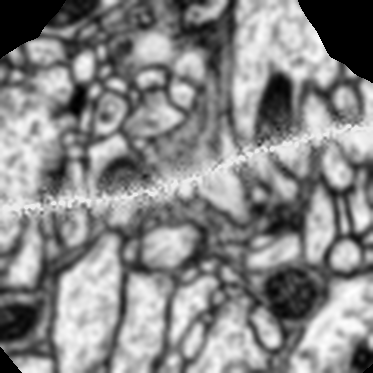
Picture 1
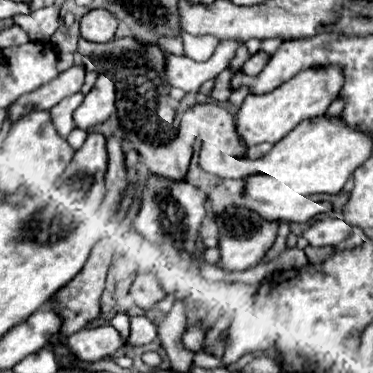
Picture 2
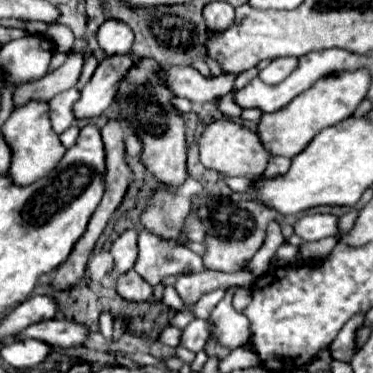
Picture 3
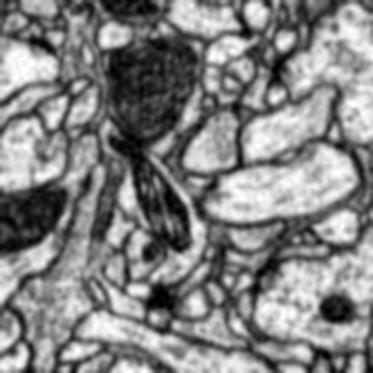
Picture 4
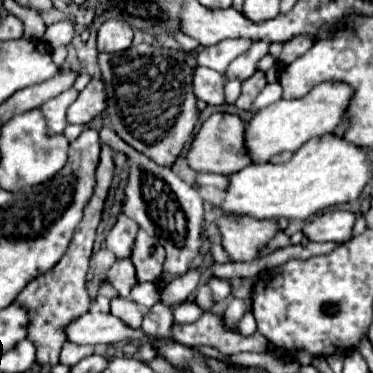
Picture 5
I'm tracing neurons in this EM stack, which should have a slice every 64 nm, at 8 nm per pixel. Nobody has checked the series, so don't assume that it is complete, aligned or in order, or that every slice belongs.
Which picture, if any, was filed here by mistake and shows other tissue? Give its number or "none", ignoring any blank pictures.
none

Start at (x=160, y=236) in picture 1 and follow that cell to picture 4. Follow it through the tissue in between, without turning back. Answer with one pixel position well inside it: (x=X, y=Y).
(x=215, y=149)

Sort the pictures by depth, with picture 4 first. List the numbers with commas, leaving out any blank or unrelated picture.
4, 5, 2, 3, 1

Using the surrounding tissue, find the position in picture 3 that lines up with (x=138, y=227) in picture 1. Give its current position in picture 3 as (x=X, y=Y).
(x=256, y=188)

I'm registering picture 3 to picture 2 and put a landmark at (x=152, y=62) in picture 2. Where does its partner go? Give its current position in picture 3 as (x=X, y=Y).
(x=169, y=73)

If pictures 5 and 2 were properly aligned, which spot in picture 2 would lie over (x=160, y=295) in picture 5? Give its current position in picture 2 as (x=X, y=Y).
(x=179, y=303)

